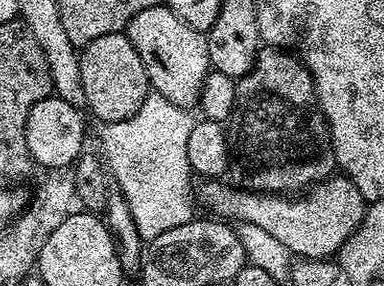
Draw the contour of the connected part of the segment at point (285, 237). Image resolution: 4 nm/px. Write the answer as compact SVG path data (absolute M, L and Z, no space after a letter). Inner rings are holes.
M341 173L313 184L311 190L300 197L254 191L241 185L228 187L221 182L225 181L202 182L205 184L201 187L201 195L205 198L206 205L214 207L218 211L214 212L226 220L236 221L238 224L250 223L259 225L259 229L267 229L267 233L271 233L275 241L283 241L293 257L328 260L336 256L344 243L353 237L357 228L367 219L367 201L363 193L359 193L353 182Z

